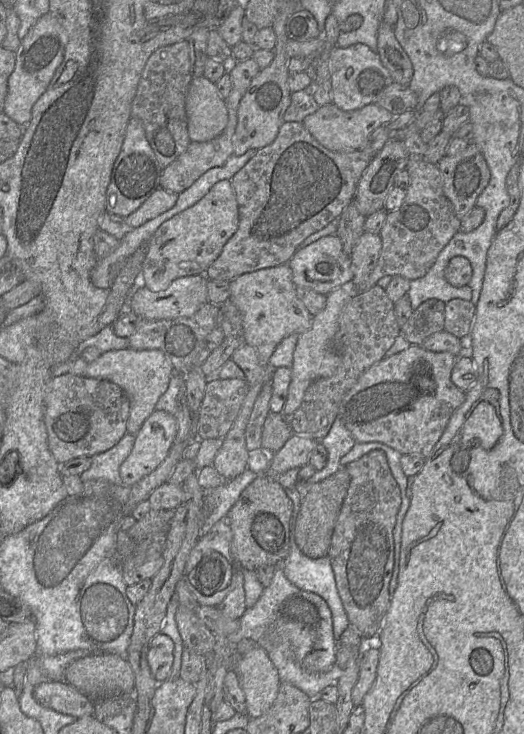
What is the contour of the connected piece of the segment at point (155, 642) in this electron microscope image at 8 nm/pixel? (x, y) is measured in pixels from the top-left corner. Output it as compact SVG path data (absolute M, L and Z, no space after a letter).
M158 633L151 640L147 661L153 678L161 683L168 679L174 660L174 643L172 639Z

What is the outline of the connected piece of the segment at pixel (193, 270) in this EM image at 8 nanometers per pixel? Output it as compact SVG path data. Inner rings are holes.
M221 180L215 183L212 186L212 188L209 190L209 192L202 199L200 199L196 204L176 214L172 218L166 220L158 227L158 229L156 230L156 232L153 234L153 236L150 238L150 240L148 241L146 245L146 253L145 253L145 257L142 263L141 273L139 276L140 284L144 285L145 287L147 287L149 290L153 292L159 292L159 291L166 290L170 286L170 284L178 278L185 277L185 276L204 275L207 268L220 255L224 245L237 231L238 222L239 222L238 204L237 204L237 200L236 200L235 193L233 191L231 182L230 180Z

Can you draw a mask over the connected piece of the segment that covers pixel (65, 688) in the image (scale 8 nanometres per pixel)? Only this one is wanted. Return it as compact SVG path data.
M48 681L38 684L33 691L41 705L76 718L94 716L94 705L90 697L68 683Z

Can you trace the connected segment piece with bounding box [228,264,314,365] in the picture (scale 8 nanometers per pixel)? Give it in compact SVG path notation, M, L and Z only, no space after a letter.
M287 264L242 274L230 282L230 300L243 314L245 344L250 345L264 365L277 345L291 334L311 328L313 316L296 294L291 268Z

